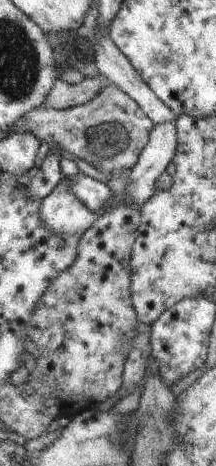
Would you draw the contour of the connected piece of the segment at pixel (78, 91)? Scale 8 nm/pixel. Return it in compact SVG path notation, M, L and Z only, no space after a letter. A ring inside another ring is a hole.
M85 76L83 83L79 83L79 85L71 85L63 80L57 81L44 102L44 107L52 107L57 110L75 107L93 99L101 89L103 89L103 81L98 76Z

